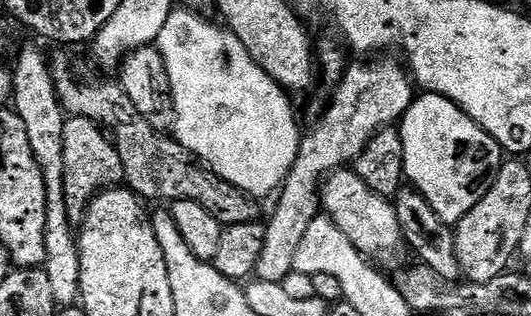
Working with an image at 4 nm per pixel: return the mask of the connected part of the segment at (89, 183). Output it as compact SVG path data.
M69 117L63 127L63 187L69 218L74 223L85 219L85 211L98 193L120 186L125 180L123 159L113 146L110 134L96 121L86 117Z

